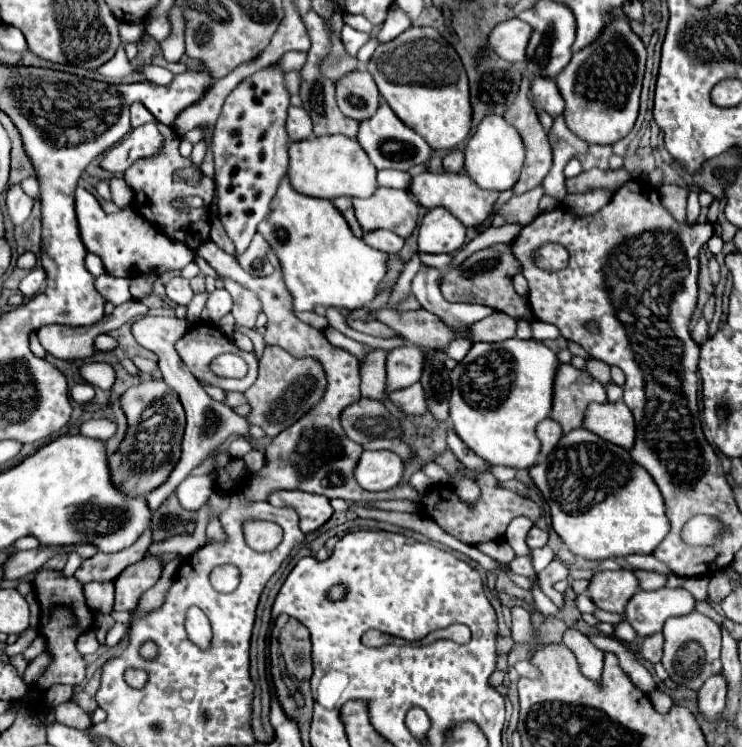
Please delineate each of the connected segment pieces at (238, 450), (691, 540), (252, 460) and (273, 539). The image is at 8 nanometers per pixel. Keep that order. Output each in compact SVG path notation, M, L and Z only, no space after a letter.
M237 438L230 443L229 452L233 458L242 458L252 450L252 446L244 439Z
M698 515L694 519L690 519L684 529L682 529L682 539L688 545L712 545L714 533L722 531L722 523L716 521L714 517L704 517Z
M252 450L243 457L247 467L253 472L257 473L265 464L265 457L259 451Z
M244 521L242 525L246 543L256 551L270 551L277 547L282 540L282 528L274 522Z

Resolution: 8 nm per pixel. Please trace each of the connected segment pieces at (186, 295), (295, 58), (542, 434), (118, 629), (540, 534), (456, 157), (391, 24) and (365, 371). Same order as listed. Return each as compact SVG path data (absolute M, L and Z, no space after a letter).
M174 277L168 285L166 285L166 295L172 303L176 305L188 305L190 299L194 297L192 289L190 289L190 283L182 277Z
M288 51L282 55L282 71L288 73L288 71L300 71L302 69L302 63L306 61L306 53L302 51Z
M544 419L542 423L538 423L536 433L538 433L538 439L540 439L540 443L542 443L542 453L540 453L540 455L542 455L542 459L544 459L548 453L554 451L556 443L560 441L560 437L562 437L562 427L560 427L554 419Z
M115 623L115 625L107 632L105 644L108 645L108 647L118 645L120 639L122 639L122 635L126 633L126 629L128 629L128 625Z
M532 527L530 533L528 533L528 547L530 549L536 549L536 547L544 547L548 541L548 531L546 529L540 529L540 527Z
M460 149L450 151L450 153L444 157L444 171L460 173L462 169L464 169L464 153L462 153Z
M390 9L388 11L388 17L380 29L380 33L376 35L376 41L378 43L388 43L392 39L396 39L402 31L406 31L410 27L410 19L404 15L402 9Z
M382 349L368 351L366 363L360 367L361 396L376 401L386 401L386 353Z

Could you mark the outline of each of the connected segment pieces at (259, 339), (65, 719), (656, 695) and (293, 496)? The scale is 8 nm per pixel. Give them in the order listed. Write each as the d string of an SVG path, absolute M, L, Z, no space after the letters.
M240 327L237 330L250 337L256 351L256 357L259 360L262 357L263 351L265 349L265 341L263 335L257 333L255 330L246 329L243 327Z
M68 701L68 703L62 703L56 707L58 709L58 721L68 725L68 727L74 727L74 729L80 729L80 731L86 731L92 727L92 719L88 713L84 713L74 701Z
M660 689L650 691L650 701L652 701L652 705L656 707L656 711L662 711L662 713L666 713L666 711L668 711L668 707L672 707L672 705L674 705L674 703L672 703L672 699L670 699L664 691L660 691Z
M274 491L268 501L276 507L294 507L300 515L300 529L316 531L334 513L330 499L322 495L308 495L306 491Z

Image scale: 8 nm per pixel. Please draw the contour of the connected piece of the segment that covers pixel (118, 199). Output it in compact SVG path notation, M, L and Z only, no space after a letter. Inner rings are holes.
M114 177L110 181L110 189L112 189L112 201L120 209L126 209L132 203L132 191L126 187L126 181L122 177Z

